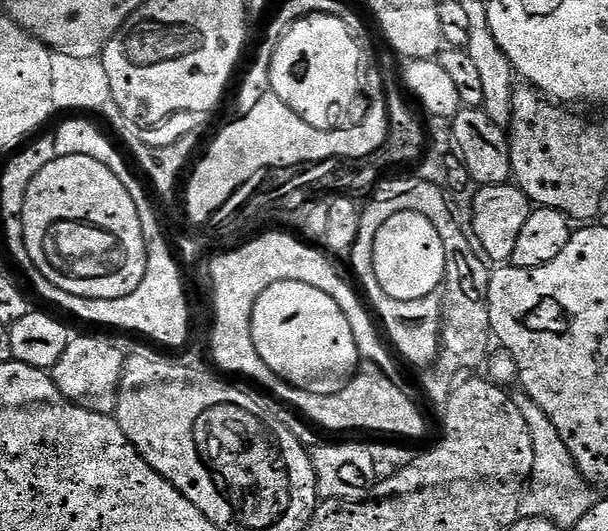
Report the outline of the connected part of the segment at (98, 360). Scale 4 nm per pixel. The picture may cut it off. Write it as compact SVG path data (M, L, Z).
M78 336L70 341L68 350L60 354L60 362L52 369L56 390L68 402L96 414L114 416L118 405L118 391L122 381L122 371L126 365L126 356L110 340L102 336Z

